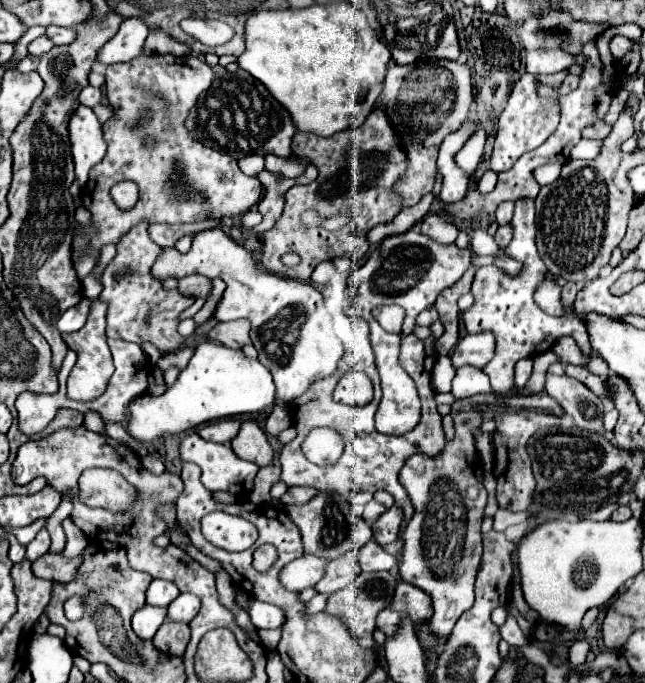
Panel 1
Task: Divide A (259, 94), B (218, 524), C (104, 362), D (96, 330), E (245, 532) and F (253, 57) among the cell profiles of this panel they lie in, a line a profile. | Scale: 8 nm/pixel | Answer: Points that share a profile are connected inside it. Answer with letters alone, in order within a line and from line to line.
A
B E
C D
F

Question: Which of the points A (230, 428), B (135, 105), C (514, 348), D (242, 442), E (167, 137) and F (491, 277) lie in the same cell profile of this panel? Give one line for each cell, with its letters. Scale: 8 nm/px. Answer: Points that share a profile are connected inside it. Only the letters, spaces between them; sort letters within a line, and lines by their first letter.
A
B E
C F
D

